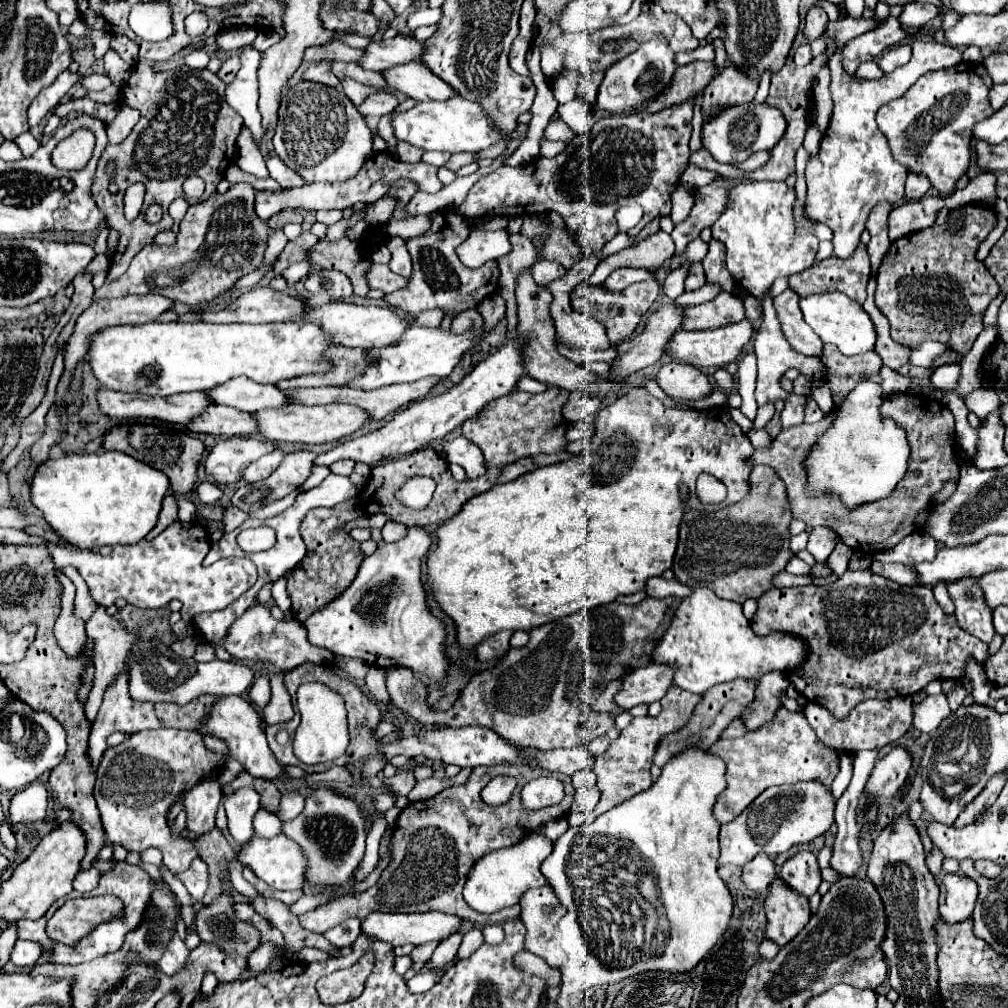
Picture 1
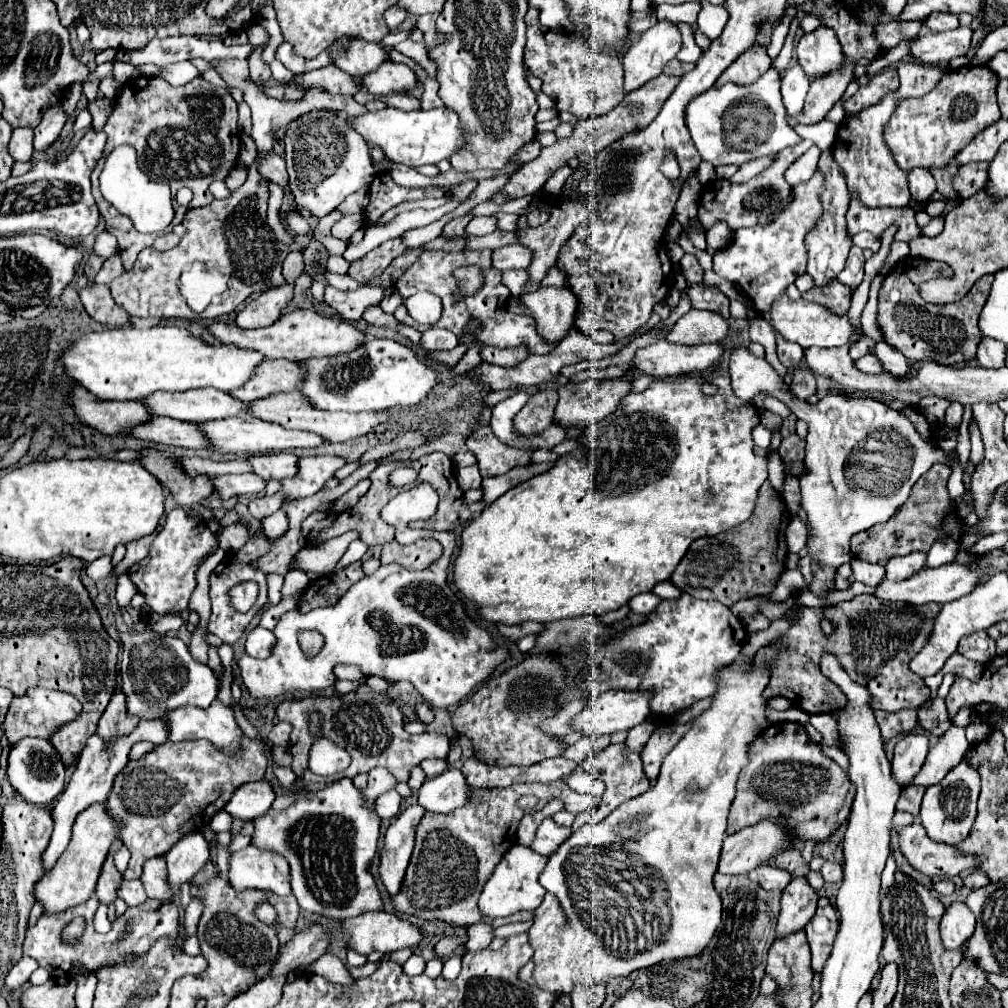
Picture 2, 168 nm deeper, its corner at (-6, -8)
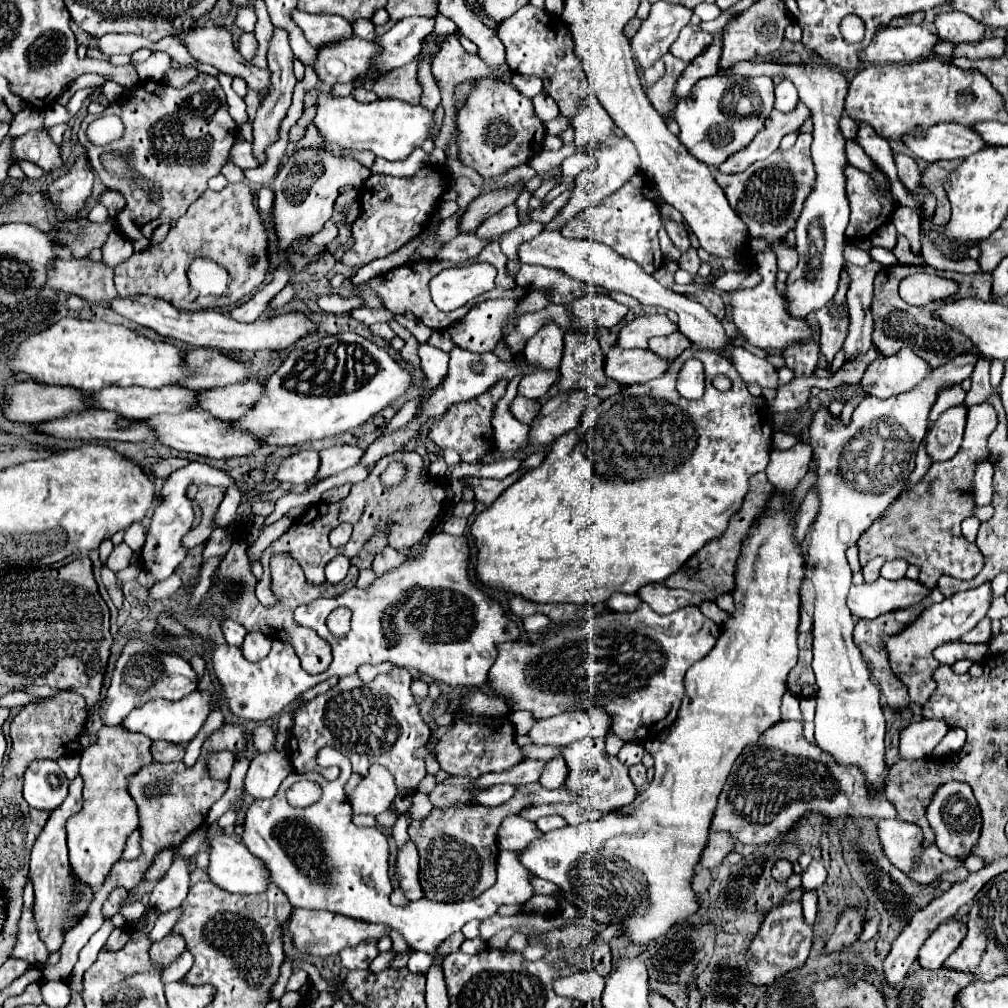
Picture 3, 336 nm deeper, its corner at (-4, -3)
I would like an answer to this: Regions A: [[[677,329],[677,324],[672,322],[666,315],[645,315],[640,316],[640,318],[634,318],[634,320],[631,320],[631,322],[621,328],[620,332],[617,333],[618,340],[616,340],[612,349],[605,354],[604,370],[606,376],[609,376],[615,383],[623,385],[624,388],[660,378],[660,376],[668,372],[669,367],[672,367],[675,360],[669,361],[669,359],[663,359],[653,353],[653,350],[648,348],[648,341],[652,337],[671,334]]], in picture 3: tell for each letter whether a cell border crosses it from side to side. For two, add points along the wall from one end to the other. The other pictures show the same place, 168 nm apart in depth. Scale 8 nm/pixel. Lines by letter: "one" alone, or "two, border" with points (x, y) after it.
A: two, border (647, 347), (614, 347), (612, 349)

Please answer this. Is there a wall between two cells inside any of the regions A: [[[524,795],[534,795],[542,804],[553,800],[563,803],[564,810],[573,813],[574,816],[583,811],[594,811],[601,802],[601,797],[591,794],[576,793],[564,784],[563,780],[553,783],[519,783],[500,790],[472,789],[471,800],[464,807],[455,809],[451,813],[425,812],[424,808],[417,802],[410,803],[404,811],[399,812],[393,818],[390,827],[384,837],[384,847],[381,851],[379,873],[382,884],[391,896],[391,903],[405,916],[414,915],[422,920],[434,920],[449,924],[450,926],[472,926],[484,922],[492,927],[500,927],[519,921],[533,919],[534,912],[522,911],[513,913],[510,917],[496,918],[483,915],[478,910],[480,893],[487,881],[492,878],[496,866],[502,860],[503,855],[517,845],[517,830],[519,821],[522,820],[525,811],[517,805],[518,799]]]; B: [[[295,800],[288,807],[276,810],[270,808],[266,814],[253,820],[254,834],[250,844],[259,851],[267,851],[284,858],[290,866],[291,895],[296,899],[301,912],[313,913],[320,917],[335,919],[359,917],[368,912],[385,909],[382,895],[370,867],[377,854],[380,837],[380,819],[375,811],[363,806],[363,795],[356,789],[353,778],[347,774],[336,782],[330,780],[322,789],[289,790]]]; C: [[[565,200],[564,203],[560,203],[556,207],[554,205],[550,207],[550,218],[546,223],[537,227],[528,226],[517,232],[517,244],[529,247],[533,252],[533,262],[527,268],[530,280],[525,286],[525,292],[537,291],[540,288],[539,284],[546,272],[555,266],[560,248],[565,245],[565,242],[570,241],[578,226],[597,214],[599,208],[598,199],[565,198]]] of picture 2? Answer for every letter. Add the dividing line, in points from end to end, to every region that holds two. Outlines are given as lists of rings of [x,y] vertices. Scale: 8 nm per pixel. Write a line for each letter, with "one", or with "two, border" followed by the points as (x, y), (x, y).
A: two, border (425, 812), (415, 828), (414, 846), (400, 889), (391, 896)
B: one
C: one

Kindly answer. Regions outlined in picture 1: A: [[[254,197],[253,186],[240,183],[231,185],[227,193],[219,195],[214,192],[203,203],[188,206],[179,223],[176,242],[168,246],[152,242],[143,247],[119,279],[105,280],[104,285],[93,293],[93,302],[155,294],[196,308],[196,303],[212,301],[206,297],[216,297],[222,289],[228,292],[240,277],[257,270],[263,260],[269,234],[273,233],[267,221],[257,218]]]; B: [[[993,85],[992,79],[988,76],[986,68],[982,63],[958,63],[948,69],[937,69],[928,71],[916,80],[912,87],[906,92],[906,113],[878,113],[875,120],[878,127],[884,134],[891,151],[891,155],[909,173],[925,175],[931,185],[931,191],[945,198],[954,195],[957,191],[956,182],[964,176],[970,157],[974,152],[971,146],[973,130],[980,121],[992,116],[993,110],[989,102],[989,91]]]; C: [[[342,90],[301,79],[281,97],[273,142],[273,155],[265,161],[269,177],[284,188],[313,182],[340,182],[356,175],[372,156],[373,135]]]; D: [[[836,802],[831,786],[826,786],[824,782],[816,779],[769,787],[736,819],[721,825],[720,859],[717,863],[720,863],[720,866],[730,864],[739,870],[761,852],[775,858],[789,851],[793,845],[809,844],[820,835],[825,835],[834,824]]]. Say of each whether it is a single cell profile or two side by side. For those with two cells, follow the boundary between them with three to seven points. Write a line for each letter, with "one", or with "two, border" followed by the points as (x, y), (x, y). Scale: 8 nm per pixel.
A: one
B: one
C: two, border (273, 154), (294, 169), (307, 183)
D: one

